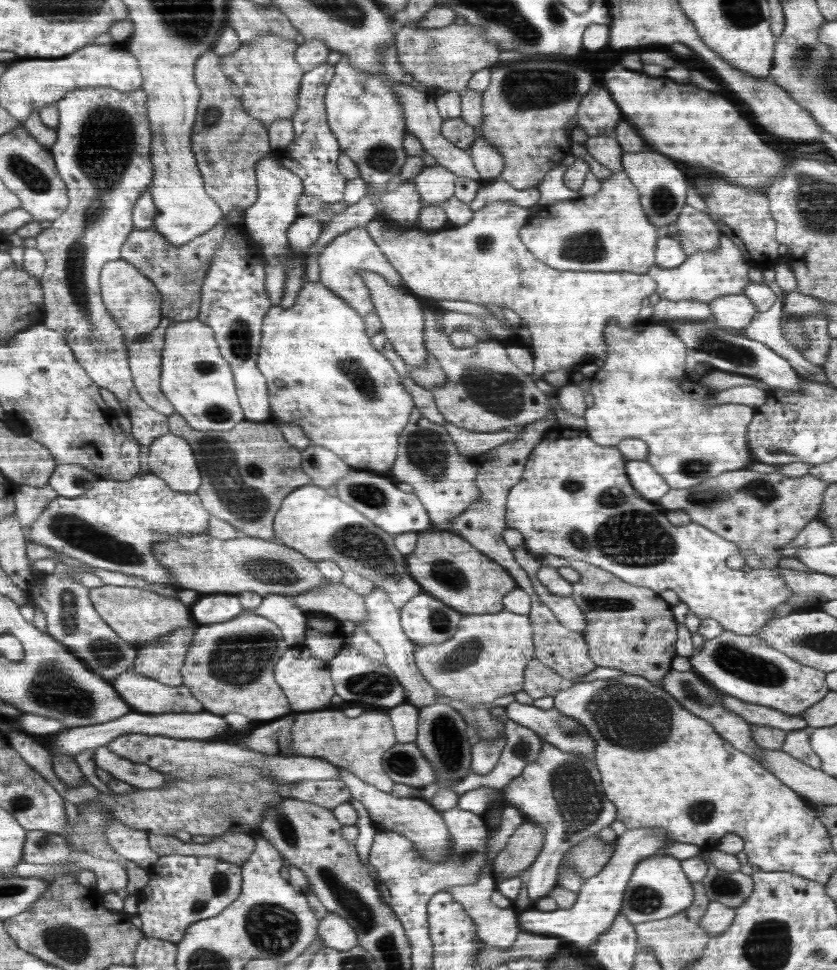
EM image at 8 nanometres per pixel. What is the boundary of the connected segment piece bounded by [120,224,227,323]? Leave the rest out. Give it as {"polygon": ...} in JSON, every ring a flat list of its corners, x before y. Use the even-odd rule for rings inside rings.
{"polygon":[[226,224,215,226,211,231,206,231,181,247,175,247,154,228,135,229,123,244,120,259,136,265,141,273,156,284,156,288,162,294,163,318,170,319,172,323,194,321,199,316,205,276,209,274,215,250,223,240,225,230,227,230]]}

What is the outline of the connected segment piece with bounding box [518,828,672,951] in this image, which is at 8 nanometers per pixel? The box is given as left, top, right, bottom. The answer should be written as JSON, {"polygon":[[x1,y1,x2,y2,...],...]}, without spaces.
{"polygon":[[635,828,625,831,617,838,612,859,596,873,596,876,591,876,583,882,571,908,558,909,554,912,540,912,533,907,528,908,518,913,519,927,526,932,570,938,568,942,574,944,576,950,588,951,597,938,610,929,612,921,621,912,623,894,636,865,648,857,659,855,660,850,668,848,670,844,672,841,668,839,667,832,663,828]]}

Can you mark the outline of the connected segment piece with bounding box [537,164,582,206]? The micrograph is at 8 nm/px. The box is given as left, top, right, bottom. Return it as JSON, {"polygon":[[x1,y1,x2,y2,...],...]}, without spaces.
{"polygon":[[560,164,556,166,550,174,546,175,543,182,539,184,539,199,537,204,544,206,550,204,556,204,557,202,564,202,565,200,580,199,580,190,570,190,566,184,564,184,564,173,567,167]]}

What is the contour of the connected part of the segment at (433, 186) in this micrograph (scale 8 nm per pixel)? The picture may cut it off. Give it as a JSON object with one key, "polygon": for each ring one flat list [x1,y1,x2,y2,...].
{"polygon":[[441,164,423,167,414,177,417,191,421,196,421,208,436,206,448,200,455,191,456,175]]}

